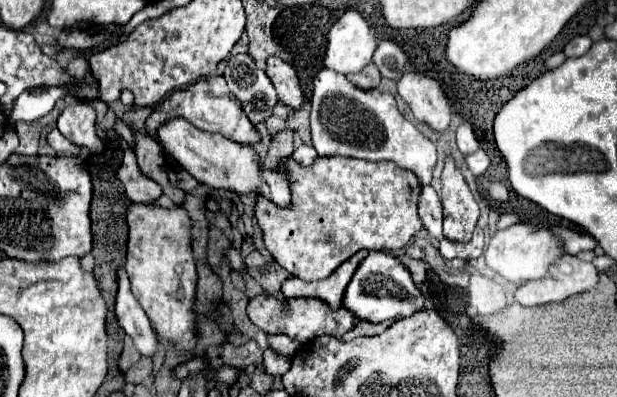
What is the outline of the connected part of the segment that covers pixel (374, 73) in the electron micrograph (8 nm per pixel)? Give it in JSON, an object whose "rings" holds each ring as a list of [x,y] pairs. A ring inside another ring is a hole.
{"rings":[[[368,63],[362,71],[348,73],[346,77],[348,77],[348,81],[352,81],[360,89],[374,89],[374,87],[380,85],[380,79],[382,79],[380,71],[378,71],[378,67],[374,63]]]}

